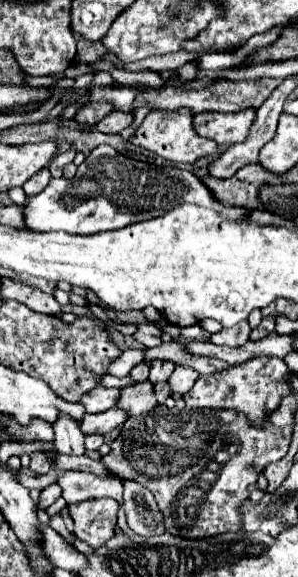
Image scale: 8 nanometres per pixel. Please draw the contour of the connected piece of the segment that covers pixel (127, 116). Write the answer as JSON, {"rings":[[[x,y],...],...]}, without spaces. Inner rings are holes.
{"rings":[[[112,111],[110,115],[106,115],[96,129],[100,133],[120,133],[124,127],[128,127],[132,123],[132,113],[124,113],[124,111]]]}

